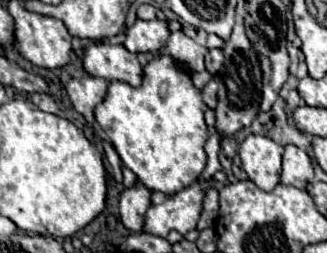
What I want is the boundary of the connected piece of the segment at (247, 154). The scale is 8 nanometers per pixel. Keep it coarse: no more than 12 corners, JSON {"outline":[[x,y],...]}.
{"outline":[[248,135],[242,169],[262,191],[280,183],[284,149]]}

